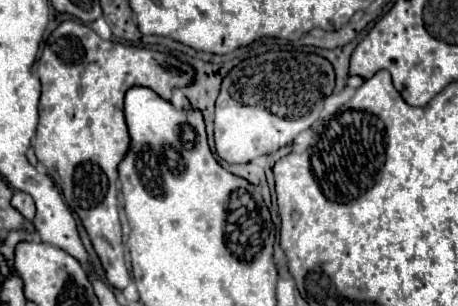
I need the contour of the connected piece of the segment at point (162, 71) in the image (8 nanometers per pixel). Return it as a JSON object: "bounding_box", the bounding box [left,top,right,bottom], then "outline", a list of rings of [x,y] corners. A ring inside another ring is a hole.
{"bounding_box":[34,21,196,289],"outline":[[[64,21],[46,41],[38,61],[38,77],[42,81],[42,97],[34,141],[36,157],[62,191],[66,205],[86,227],[108,283],[124,289],[130,283],[130,273],[124,265],[116,197],[118,165],[130,149],[130,135],[124,121],[124,95],[128,89],[142,85],[170,101],[174,89],[194,83],[196,69],[174,55],[104,41],[88,25]]]}

